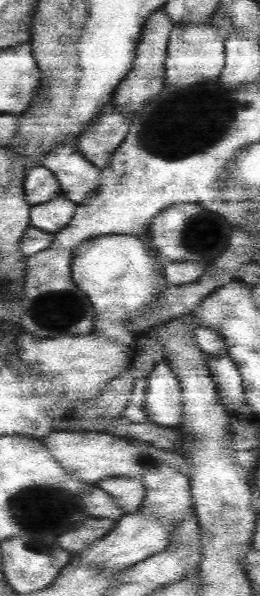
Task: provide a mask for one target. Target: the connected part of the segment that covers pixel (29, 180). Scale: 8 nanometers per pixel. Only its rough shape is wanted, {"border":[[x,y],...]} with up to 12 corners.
{"border":[[45,166],[29,169],[21,191],[32,204],[61,195],[60,181]]}

